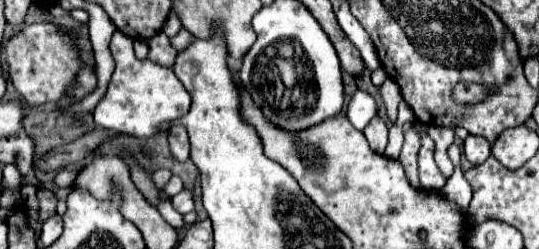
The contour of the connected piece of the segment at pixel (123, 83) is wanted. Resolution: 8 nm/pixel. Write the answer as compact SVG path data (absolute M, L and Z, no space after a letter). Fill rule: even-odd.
M119 30L113 34L109 50L115 60L115 72L109 88L97 108L93 110L95 124L111 128L135 138L155 138L161 134L161 124L187 114L191 98L171 68L161 66L149 58L139 60L133 54L133 40Z

